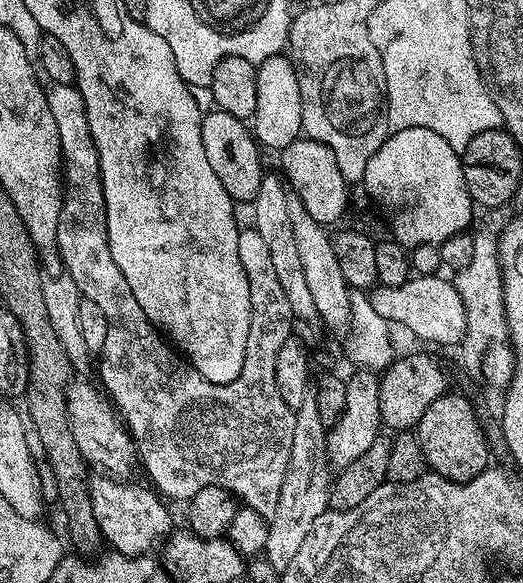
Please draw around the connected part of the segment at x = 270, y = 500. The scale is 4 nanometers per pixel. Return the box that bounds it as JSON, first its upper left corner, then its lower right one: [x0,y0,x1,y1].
[47,83,296,516]

